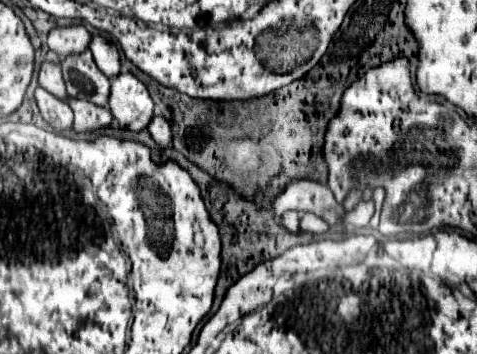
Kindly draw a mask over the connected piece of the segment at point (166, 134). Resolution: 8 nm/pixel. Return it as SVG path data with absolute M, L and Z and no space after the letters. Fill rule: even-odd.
M155 115L147 127L147 131L151 133L151 137L159 143L161 149L165 149L169 143L171 143L171 127L169 127L169 121L161 115Z

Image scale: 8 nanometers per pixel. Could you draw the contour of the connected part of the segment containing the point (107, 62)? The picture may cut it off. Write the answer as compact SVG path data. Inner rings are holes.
M93 35L91 37L91 43L89 43L89 49L95 57L95 63L97 67L109 77L113 79L119 69L121 69L121 63L119 63L119 53L117 53L117 47L113 41L101 37L101 35Z

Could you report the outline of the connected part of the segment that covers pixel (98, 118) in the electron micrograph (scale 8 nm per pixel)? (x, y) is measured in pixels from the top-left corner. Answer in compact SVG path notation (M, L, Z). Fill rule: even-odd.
M69 97L69 107L75 113L73 127L79 133L111 125L111 111L107 107L97 107L95 103L85 103L85 101L73 99L73 97Z

